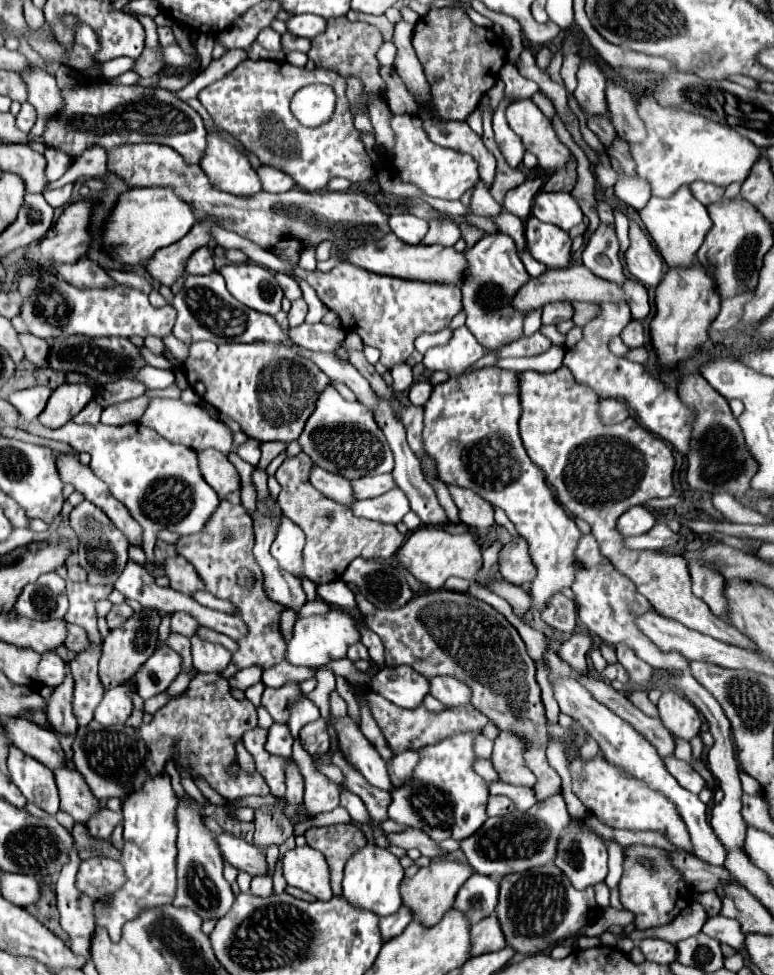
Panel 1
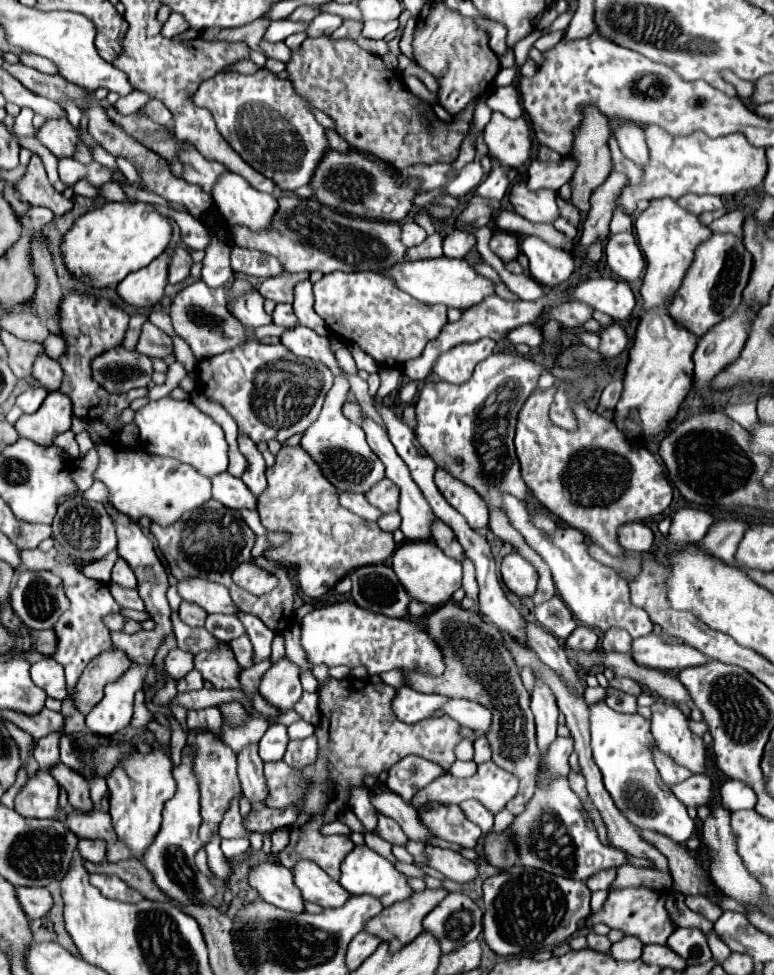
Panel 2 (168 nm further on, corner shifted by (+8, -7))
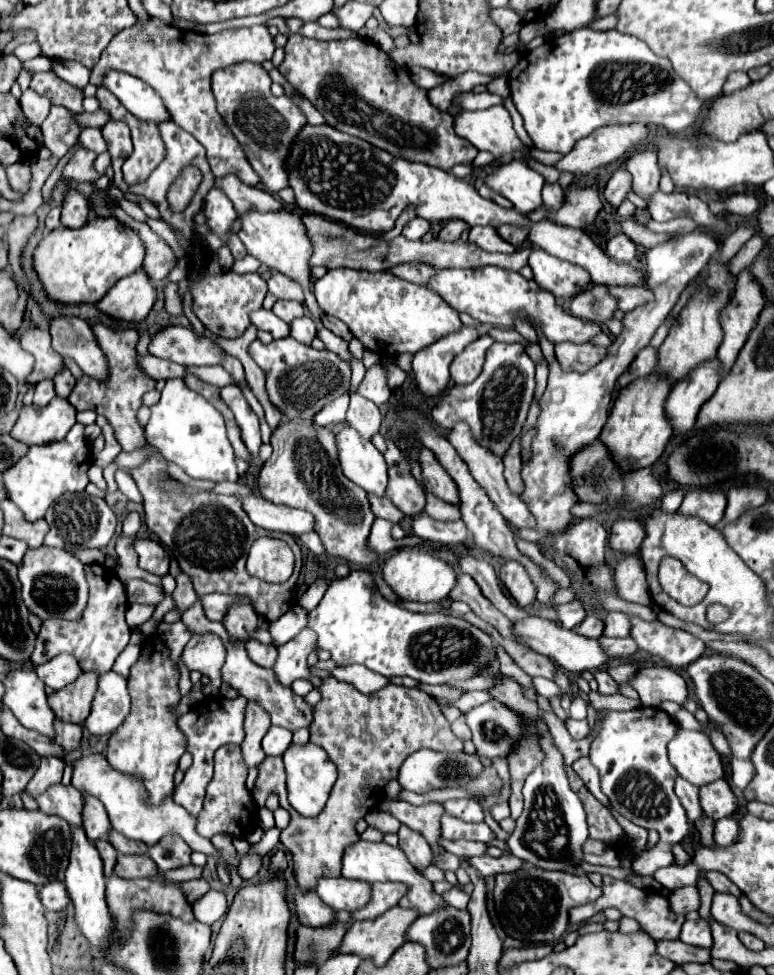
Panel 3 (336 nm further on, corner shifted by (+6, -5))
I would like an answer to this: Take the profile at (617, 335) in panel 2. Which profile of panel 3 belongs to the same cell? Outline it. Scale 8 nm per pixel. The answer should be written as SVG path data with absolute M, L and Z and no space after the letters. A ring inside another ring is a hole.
M558 343L556 345L556 359L566 371L584 373L590 367L598 365L606 357L606 347L600 345L576 345L576 343Z

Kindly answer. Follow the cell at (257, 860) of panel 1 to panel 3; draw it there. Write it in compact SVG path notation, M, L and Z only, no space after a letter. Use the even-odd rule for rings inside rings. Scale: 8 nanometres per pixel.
M300 891L294 895L294 907L298 921L310 927L322 927L334 921L334 909L330 909L316 891Z

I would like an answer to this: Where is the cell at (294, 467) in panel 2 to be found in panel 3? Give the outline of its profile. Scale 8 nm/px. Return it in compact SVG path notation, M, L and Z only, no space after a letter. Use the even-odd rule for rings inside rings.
M312 421L282 423L270 439L274 451L258 475L258 491L264 499L298 507L314 515L314 531L318 533L326 555L340 557L348 563L370 567L378 555L368 547L368 535L374 523L366 491L344 479L336 459L334 433L328 427L316 427Z

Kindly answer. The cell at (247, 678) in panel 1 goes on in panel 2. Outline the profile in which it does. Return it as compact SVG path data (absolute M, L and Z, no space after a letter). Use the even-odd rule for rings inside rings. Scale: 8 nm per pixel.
M242 613L238 615L238 619L244 623L246 633L254 645L254 659L256 663L260 663L264 657L270 657L270 645L274 639L274 633L256 617L256 615L248 615Z

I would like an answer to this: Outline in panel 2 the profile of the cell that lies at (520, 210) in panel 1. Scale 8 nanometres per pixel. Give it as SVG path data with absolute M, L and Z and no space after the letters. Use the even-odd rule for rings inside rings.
M572 155L560 159L558 163L542 163L538 159L532 159L528 165L528 189L552 189L558 191L564 183L568 183L576 171L576 159Z

